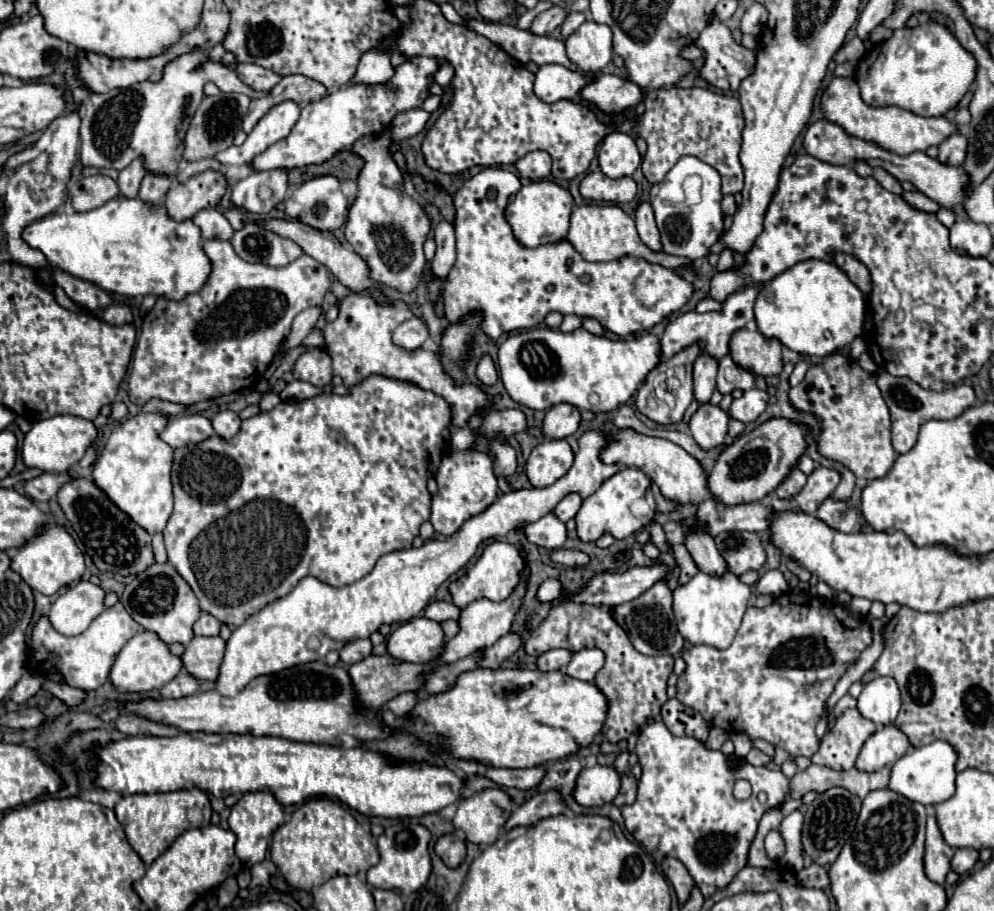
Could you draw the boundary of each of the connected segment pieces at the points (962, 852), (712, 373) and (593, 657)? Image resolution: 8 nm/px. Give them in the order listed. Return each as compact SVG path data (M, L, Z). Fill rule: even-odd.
M960 848L956 850L954 858L950 860L950 866L954 872L958 874L966 874L974 868L974 864L978 862L978 850L972 850L972 848Z
M700 354L694 362L694 398L698 404L706 404L712 398L712 392L716 390L716 372L718 372L718 360Z
M584 648L572 654L570 664L566 666L566 674L578 680L594 680L600 668L604 666L606 656L600 648Z

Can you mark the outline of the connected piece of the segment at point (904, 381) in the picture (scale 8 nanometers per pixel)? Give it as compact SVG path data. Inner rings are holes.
M878 368L876 370L876 382L878 388L882 392L884 402L888 404L890 410L890 420L892 420L892 446L898 454L908 452L918 438L918 428L928 422L928 420L948 420L948 418L956 418L960 416L960 412L964 412L968 406L972 406L974 402L974 390L966 384L958 384L952 388L946 388L944 392L934 392L934 390L924 390L920 388L920 384L908 380L908 378L900 378L900 376L892 376L888 370Z

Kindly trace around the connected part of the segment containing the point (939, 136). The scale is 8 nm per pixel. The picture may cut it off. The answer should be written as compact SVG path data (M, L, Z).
M834 78L820 98L820 110L828 122L842 126L848 136L872 140L872 142L880 144L882 148L888 148L888 152L896 152L900 156L912 154L916 150L924 152L928 146L938 146L950 134L954 134L958 130L942 116L924 118L924 116L916 116L908 110L902 110L898 106L884 106L884 108L868 106L860 98L860 88L854 78Z

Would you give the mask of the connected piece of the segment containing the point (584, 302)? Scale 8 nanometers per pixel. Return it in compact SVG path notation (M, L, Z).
M486 168L468 178L454 194L458 256L448 276L434 278L426 284L428 300L434 304L438 296L442 296L446 318L452 324L478 312L482 314L482 332L496 340L504 332L542 324L548 314L546 300L554 312L596 318L606 330L616 336L626 336L654 328L688 302L692 284L678 272L650 264L644 258L622 256L612 262L588 262L568 240L544 244L534 250L522 246L504 218L508 198L516 194L520 186L518 176L510 170Z

